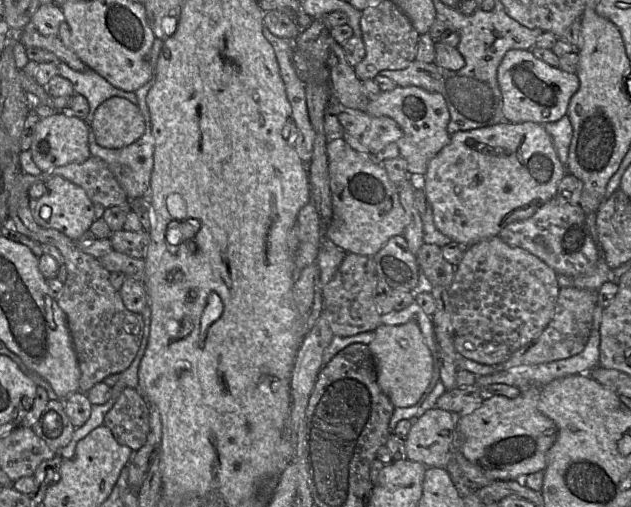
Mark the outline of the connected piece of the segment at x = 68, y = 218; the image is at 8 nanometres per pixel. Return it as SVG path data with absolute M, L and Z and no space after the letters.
M54 176L44 183L46 189L43 195L37 200L31 200L35 222L41 228L56 229L71 240L79 241L95 220L94 204L81 187L62 176Z

